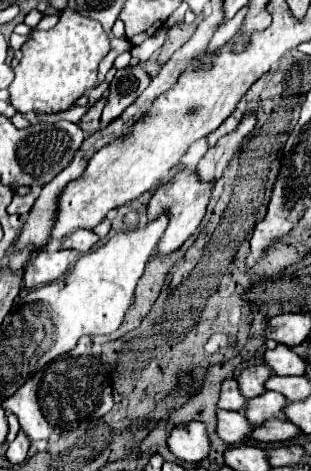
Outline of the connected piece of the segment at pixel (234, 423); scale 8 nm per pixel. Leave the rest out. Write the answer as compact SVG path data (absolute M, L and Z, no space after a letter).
M218 410L216 412L218 424L216 424L216 434L228 442L228 444L238 444L242 442L248 432L252 430L250 422L244 418L242 412L228 412L228 410Z

